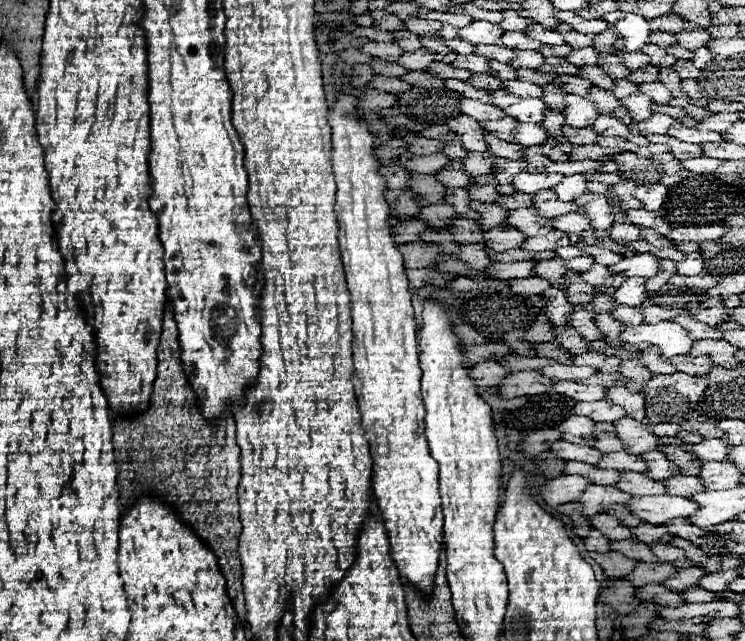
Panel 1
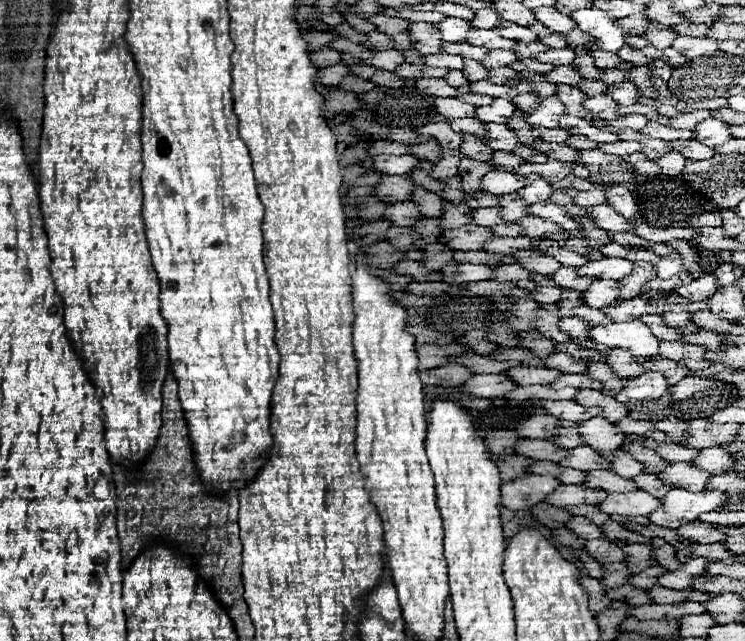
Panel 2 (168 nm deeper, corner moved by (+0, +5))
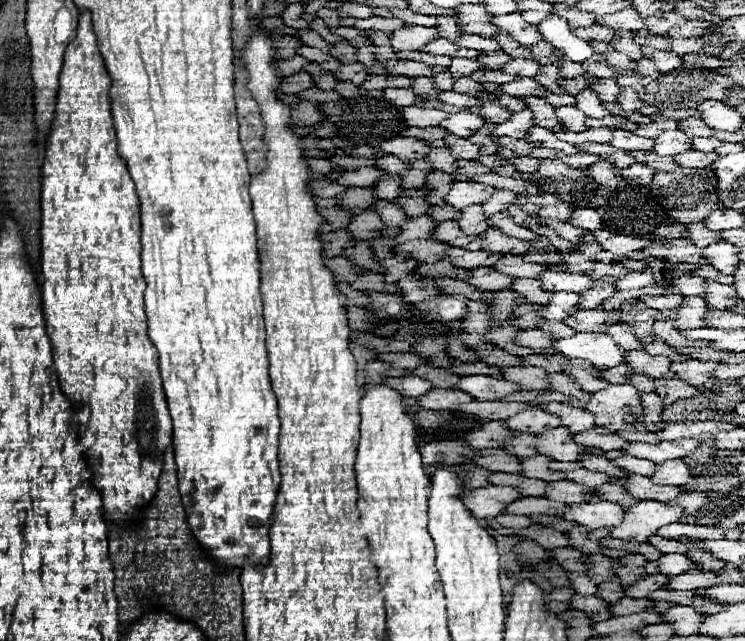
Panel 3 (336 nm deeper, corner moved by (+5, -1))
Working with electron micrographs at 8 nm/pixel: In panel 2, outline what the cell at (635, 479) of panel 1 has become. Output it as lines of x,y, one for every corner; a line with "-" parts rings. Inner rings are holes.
591,471
585,475
585,481
581,485
589,487
589,489
603,489
607,493
637,491
637,487
631,479
623,479
623,477
615,475
613,471

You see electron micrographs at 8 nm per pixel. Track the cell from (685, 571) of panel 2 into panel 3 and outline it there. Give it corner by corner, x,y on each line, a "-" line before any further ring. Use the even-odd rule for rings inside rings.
658,573
658,575
648,575
648,577
640,579
638,583
634,583
632,587
628,587
626,595
628,595
628,597
636,597
636,599
638,599
638,597
648,597
652,591
666,587
668,581
670,581
670,577
668,577
668,575
662,575
662,573

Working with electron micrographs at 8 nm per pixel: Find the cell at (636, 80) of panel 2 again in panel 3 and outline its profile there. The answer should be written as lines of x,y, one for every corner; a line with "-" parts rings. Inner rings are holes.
594,79
590,85
606,103
616,103
620,97
620,85
616,79

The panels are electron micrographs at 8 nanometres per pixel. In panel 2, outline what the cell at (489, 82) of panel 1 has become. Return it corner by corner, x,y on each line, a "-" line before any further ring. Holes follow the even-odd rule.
447,71
447,75
443,77
451,87
457,87
459,93
469,93
469,81
465,79
465,75
461,71

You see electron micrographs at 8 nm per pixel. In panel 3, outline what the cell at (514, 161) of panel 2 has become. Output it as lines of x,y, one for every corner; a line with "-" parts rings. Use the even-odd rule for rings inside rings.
458,161
458,171
454,173
456,179
472,179
474,175
488,173
490,167
478,163
478,161

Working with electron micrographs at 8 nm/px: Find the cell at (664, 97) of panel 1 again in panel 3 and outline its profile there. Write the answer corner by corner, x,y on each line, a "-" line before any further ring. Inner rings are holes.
584,89
582,93
576,95
576,107
582,109
588,117
606,117
608,109
600,101
600,95
592,89

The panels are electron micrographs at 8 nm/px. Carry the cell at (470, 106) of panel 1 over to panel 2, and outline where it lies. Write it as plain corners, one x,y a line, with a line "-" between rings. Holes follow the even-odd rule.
453,97
435,99
433,107
437,109
439,115
443,115
447,119
453,119
453,117
473,117
473,113
475,113
475,107
473,105
461,103
459,99
453,99

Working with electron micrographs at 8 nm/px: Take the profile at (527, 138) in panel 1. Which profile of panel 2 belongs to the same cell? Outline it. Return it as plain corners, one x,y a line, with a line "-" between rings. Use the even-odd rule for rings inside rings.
491,123
491,125
485,125
485,131
487,135
481,137
483,143
487,143
493,151
511,151
519,141
515,137
513,131
509,131
505,125
499,125
499,123

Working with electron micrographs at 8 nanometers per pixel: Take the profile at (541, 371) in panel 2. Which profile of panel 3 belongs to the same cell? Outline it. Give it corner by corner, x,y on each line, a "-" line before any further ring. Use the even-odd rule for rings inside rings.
490,375
462,377
456,387
470,393
474,399
504,399
506,395
520,391
518,383
512,383
506,379
496,379

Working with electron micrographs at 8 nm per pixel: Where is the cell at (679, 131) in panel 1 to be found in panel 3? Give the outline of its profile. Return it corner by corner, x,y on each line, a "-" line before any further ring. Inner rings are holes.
614,131
614,139
610,141
614,147
624,149
624,151
634,151
634,149
652,149
654,139
650,137
638,137
632,131

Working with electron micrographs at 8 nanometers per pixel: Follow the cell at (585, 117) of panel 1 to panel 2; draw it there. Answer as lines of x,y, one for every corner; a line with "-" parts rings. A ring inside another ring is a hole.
553,95
553,97
543,99
533,113
525,115
525,121
527,121
529,125
533,125
533,127
553,129
553,127
557,127
557,121
559,121
561,115
565,115
565,107
563,107
563,103

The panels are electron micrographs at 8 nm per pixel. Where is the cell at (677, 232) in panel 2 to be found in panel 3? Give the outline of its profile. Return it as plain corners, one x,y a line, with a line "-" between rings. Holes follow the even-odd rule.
600,229
594,235
596,235
596,243
600,243
602,249
612,251
612,253
622,255
622,257
626,257
630,251
644,249
644,247
650,245
650,239
624,235
624,233
616,233
616,231
610,231
610,229

